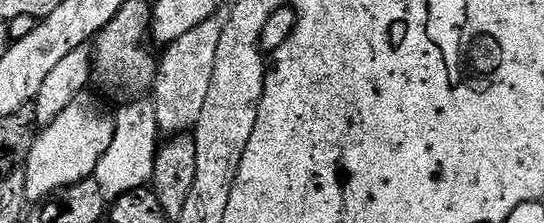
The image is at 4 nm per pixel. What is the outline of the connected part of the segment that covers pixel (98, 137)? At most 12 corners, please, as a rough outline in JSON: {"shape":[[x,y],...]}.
{"shape":[[73,103],[24,162],[38,204],[91,177],[115,119]]}

